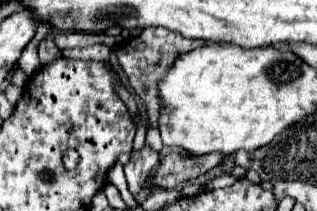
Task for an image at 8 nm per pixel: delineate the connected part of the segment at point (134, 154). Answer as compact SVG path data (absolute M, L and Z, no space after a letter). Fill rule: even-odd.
M145 144L141 150L131 150L129 162L123 166L127 184L129 184L129 192L133 194L141 192L147 176L153 172L157 164L159 164L159 152L155 152L151 146Z

